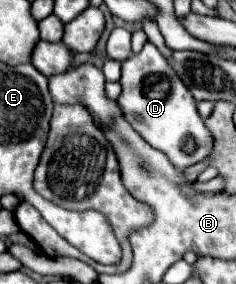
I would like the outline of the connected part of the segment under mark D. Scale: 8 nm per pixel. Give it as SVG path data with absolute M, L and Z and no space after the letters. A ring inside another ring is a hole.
M147 42L139 54L123 62L121 86L119 106L125 118L153 148L165 152L177 168L183 170L211 154L213 136L197 112L197 100L187 92L183 80L179 80L175 70L151 42Z

